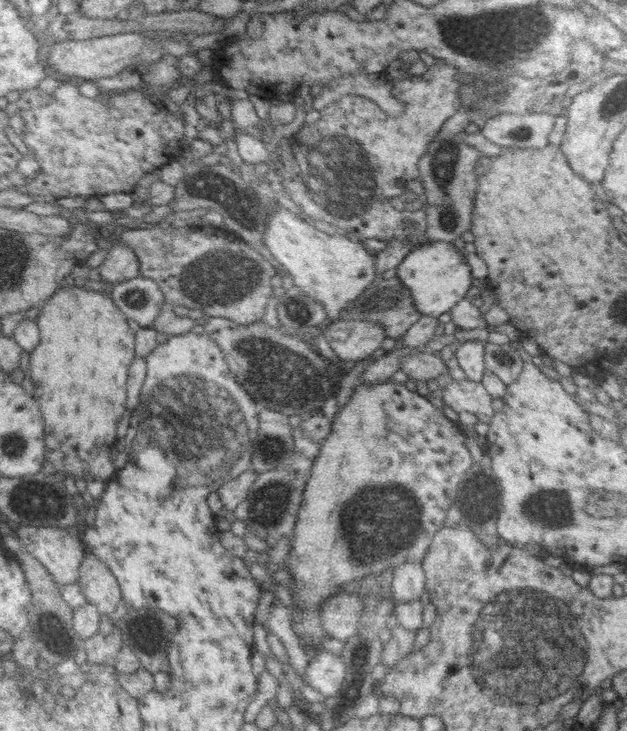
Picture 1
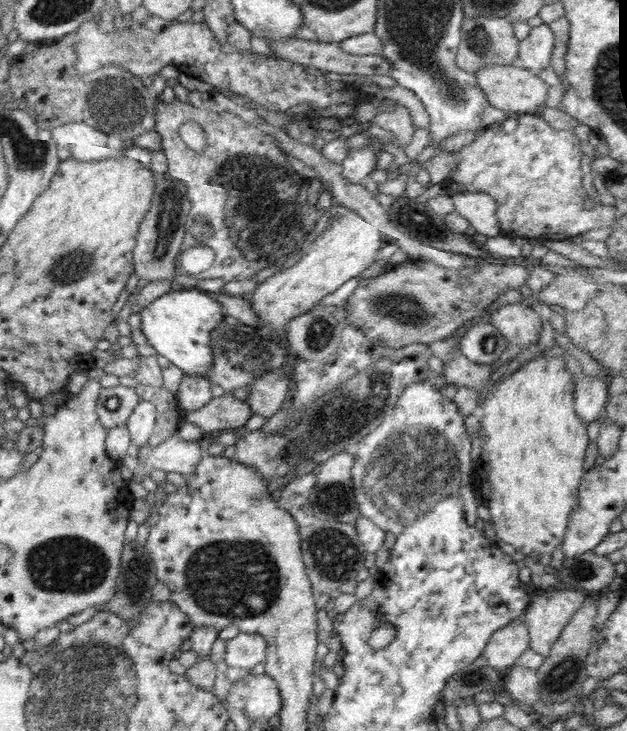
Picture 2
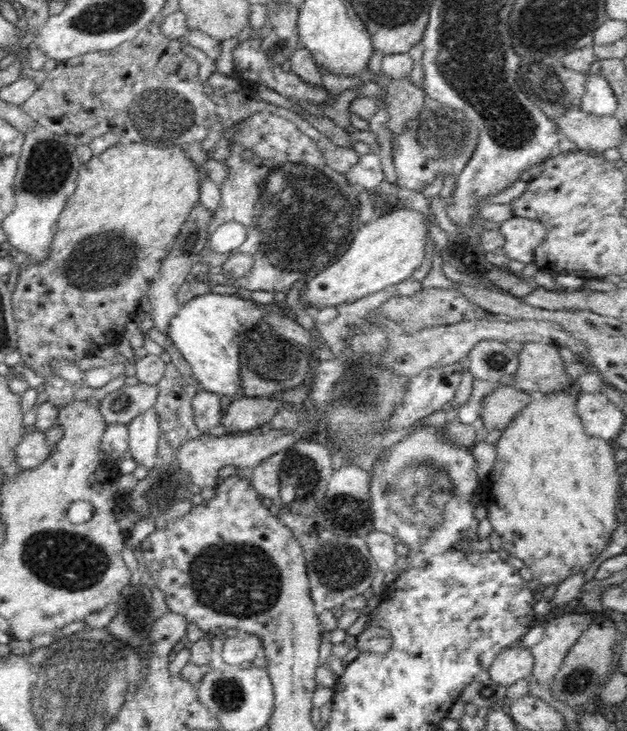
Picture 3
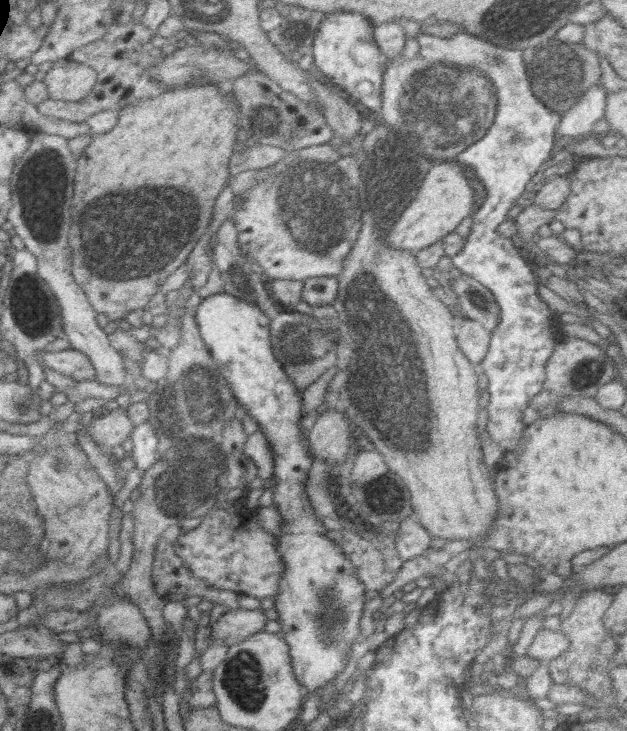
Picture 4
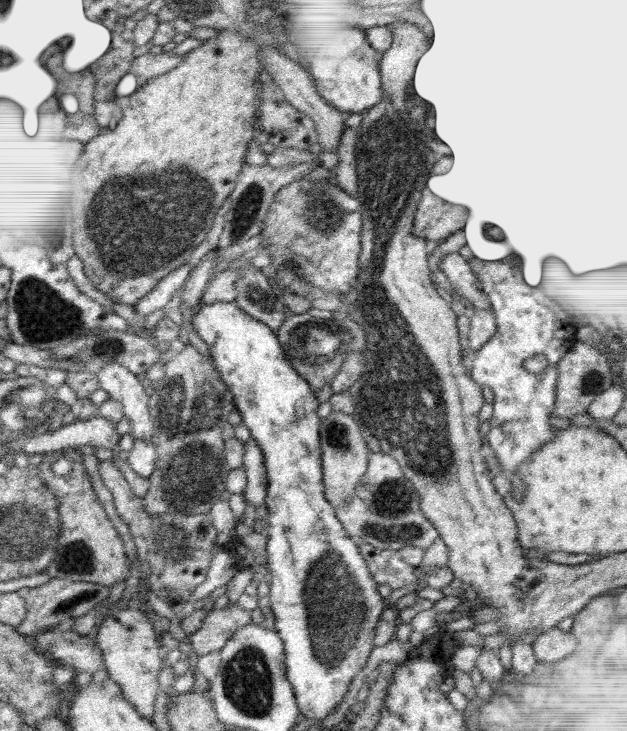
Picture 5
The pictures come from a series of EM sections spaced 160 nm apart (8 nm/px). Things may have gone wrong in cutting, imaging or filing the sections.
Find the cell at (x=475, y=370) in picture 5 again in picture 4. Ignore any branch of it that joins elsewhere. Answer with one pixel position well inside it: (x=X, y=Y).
(x=520, y=143)

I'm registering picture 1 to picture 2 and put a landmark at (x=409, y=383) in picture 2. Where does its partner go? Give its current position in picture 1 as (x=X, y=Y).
(x=202, y=346)

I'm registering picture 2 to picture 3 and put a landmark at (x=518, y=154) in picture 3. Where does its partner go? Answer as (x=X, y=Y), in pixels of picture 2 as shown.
(x=471, y=125)

